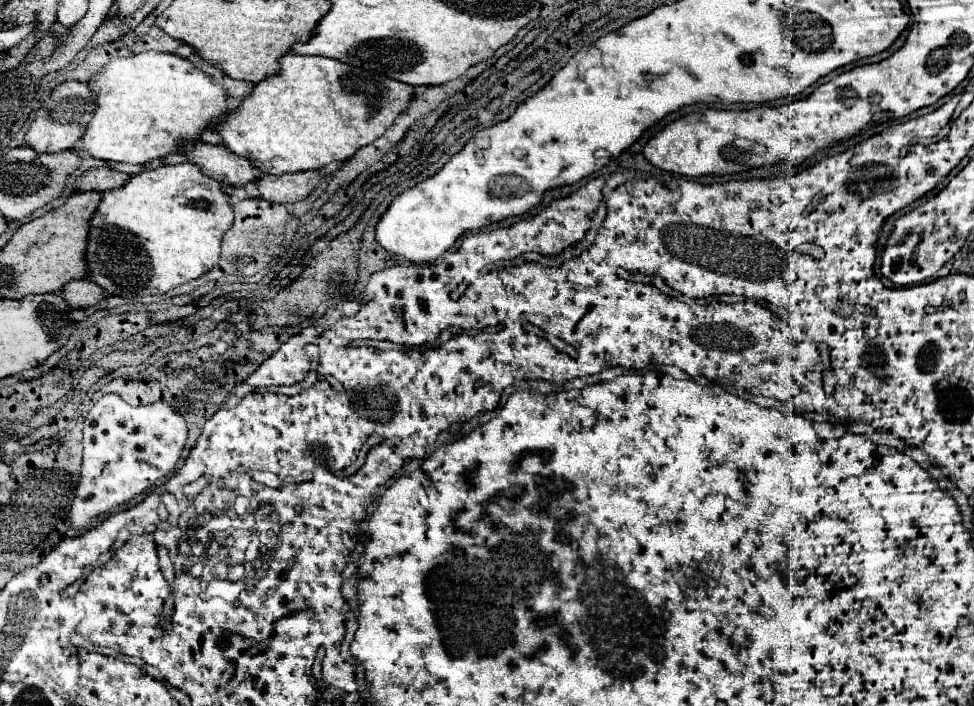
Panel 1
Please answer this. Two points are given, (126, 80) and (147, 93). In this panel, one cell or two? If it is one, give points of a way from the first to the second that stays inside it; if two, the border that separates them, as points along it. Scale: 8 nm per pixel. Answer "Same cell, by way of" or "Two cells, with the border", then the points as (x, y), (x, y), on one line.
Same cell, by way of (137, 87)

